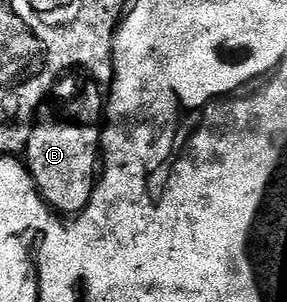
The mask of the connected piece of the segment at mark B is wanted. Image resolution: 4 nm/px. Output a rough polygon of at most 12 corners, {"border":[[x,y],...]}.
{"border":[[88,81],[32,124],[26,166],[53,211],[86,209],[105,92]]}

